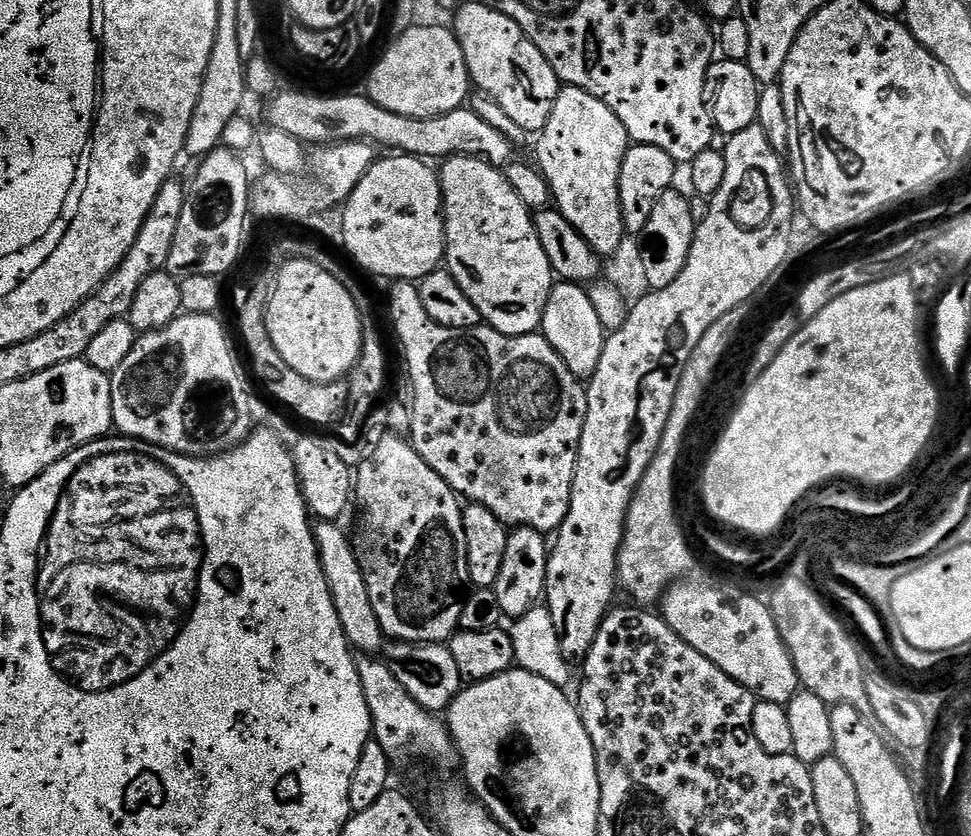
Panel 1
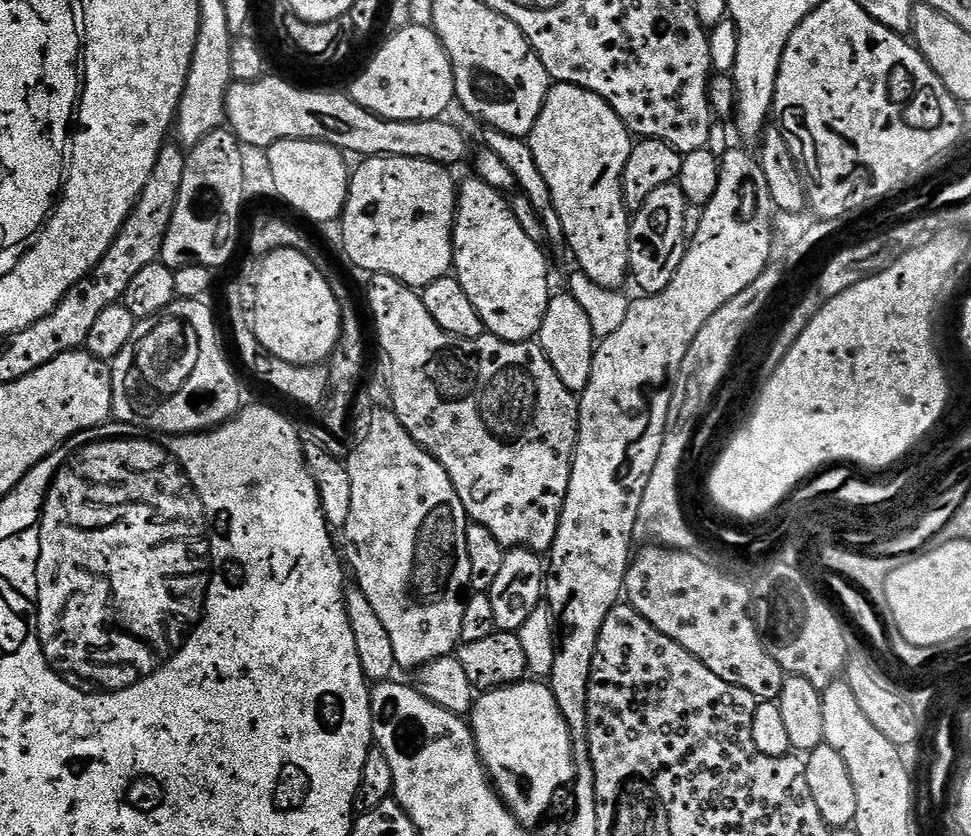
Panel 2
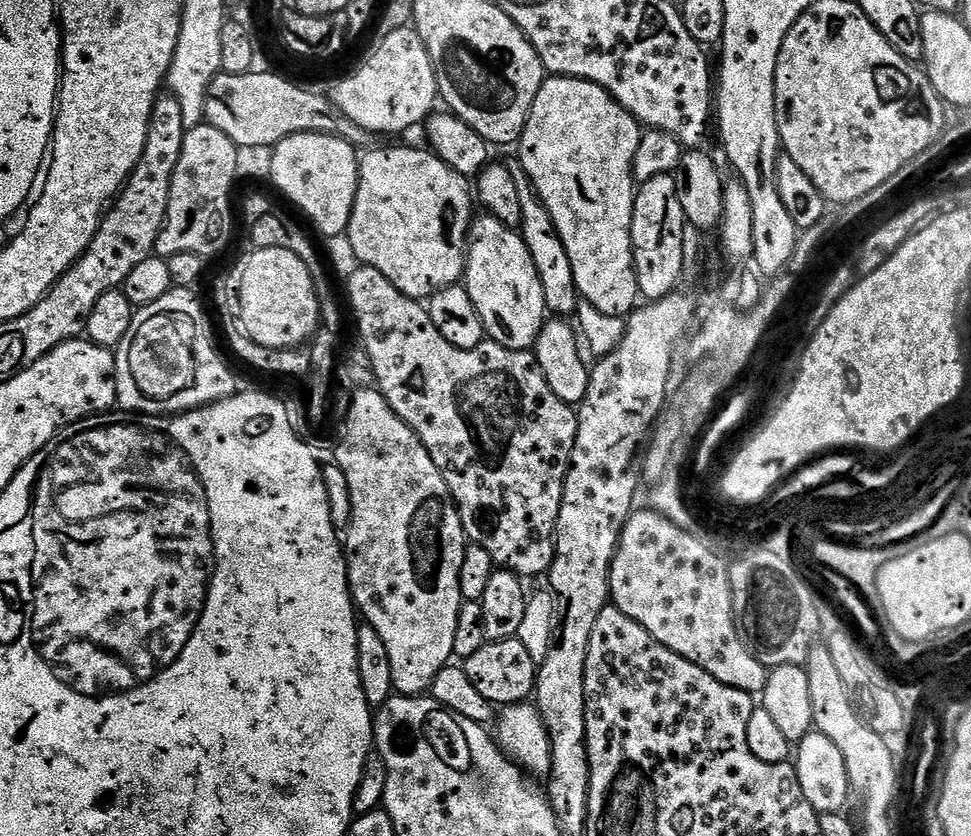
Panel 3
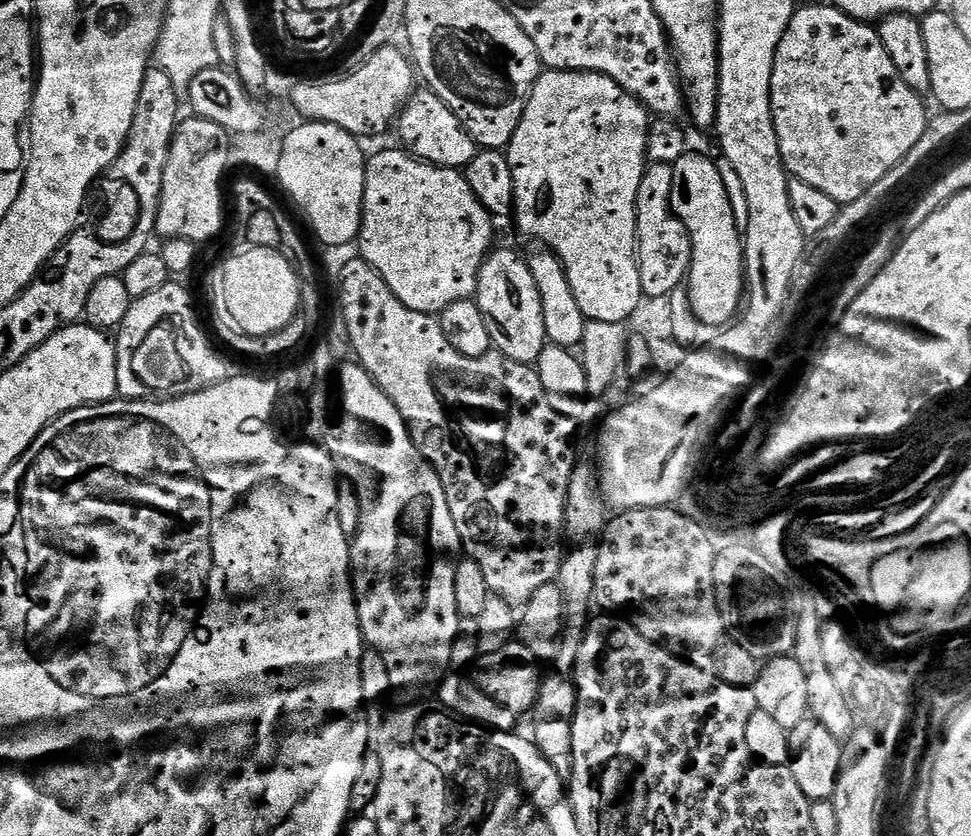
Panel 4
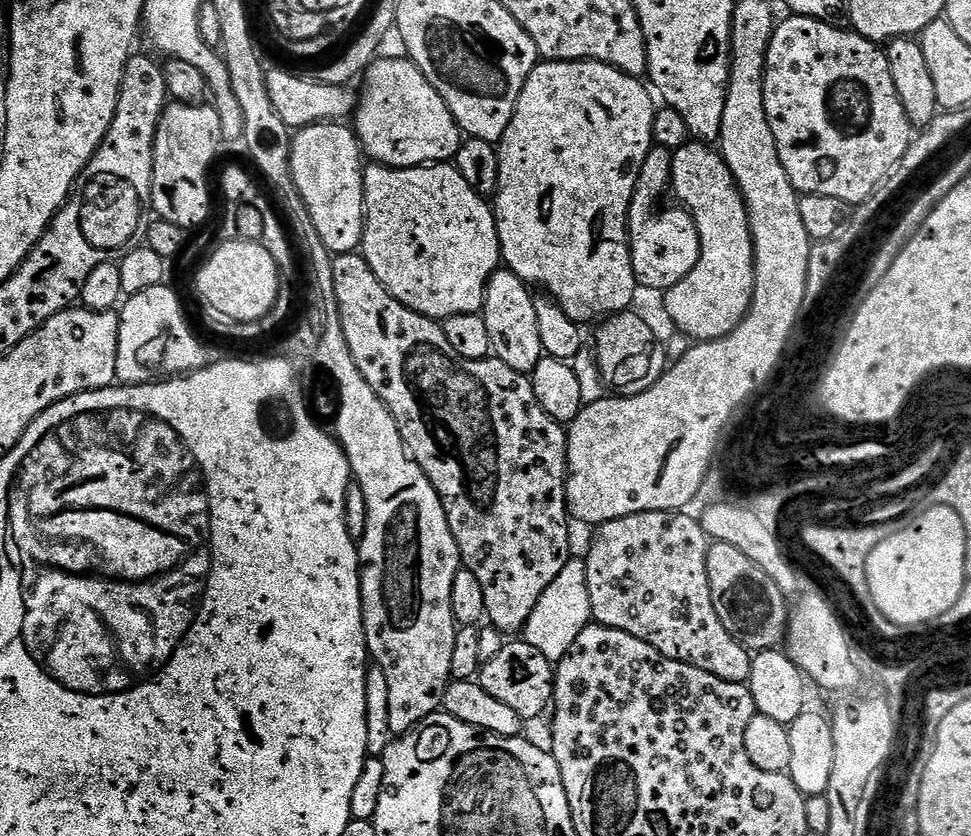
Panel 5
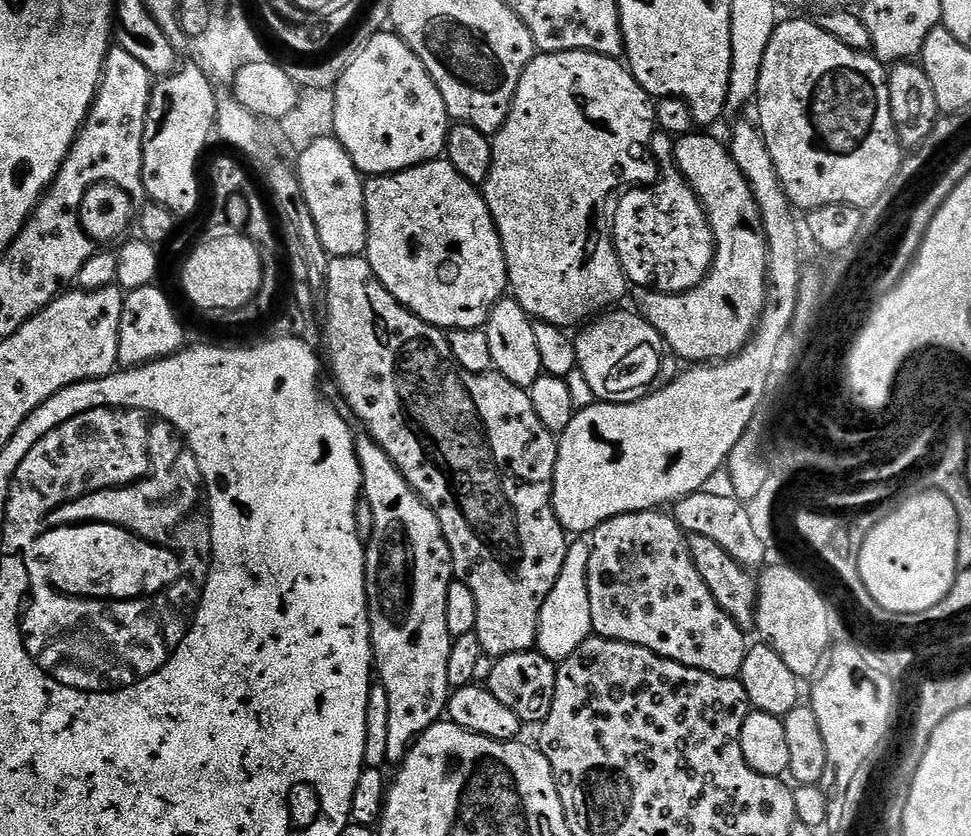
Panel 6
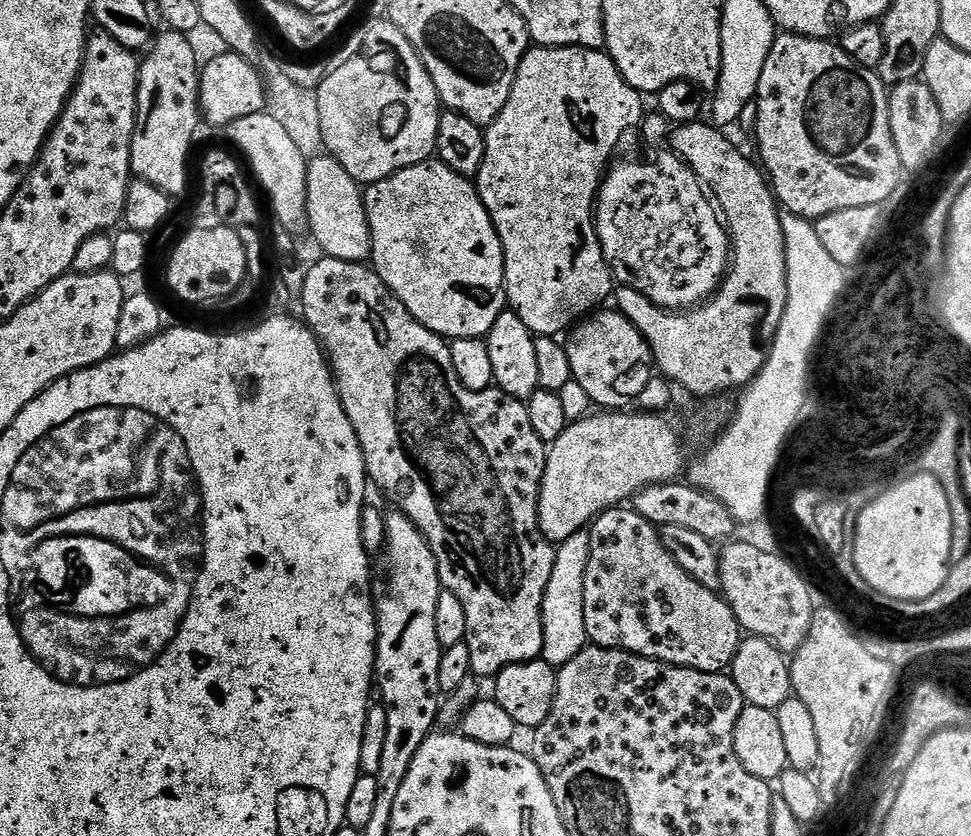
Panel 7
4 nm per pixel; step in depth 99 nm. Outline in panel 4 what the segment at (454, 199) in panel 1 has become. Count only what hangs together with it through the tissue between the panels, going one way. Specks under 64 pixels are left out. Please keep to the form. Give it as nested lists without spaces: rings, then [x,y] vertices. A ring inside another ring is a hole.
[[[499,248],[489,252],[484,260],[474,299],[488,319],[492,342],[498,351],[523,364],[535,365],[546,343],[542,298],[538,294],[538,286],[534,286],[527,259],[508,248]]]

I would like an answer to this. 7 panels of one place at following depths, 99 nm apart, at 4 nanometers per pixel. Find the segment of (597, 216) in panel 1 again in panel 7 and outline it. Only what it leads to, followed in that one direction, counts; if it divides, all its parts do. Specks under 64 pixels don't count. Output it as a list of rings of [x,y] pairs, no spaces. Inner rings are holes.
[[[539,46],[529,47],[528,53],[522,58],[518,66],[518,74],[514,86],[510,90],[510,98],[498,114],[498,118],[487,125],[484,133],[486,142],[486,158],[482,162],[479,174],[474,178],[476,193],[482,198],[490,218],[494,222],[494,230],[502,242],[504,251],[504,295],[506,304],[511,311],[526,322],[526,326],[535,337],[550,336],[559,337],[559,332],[567,333],[577,322],[583,321],[589,314],[595,313],[601,307],[600,304],[612,292],[612,280],[614,273],[611,266],[606,262],[602,242],[596,233],[596,202],[600,195],[600,186],[604,183],[605,175],[613,163],[612,155],[616,147],[624,140],[624,135],[631,128],[634,130],[641,127],[641,121],[646,115],[644,108],[645,97],[637,92],[634,86],[622,78],[618,66],[612,61],[607,51],[595,48],[542,48]]]

